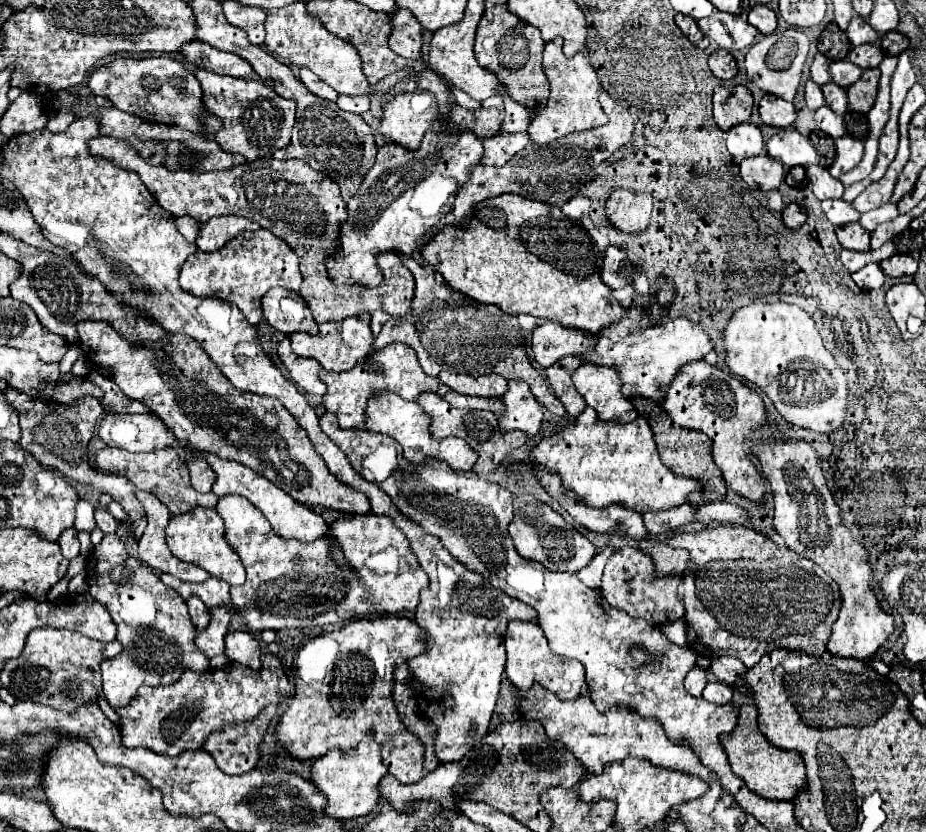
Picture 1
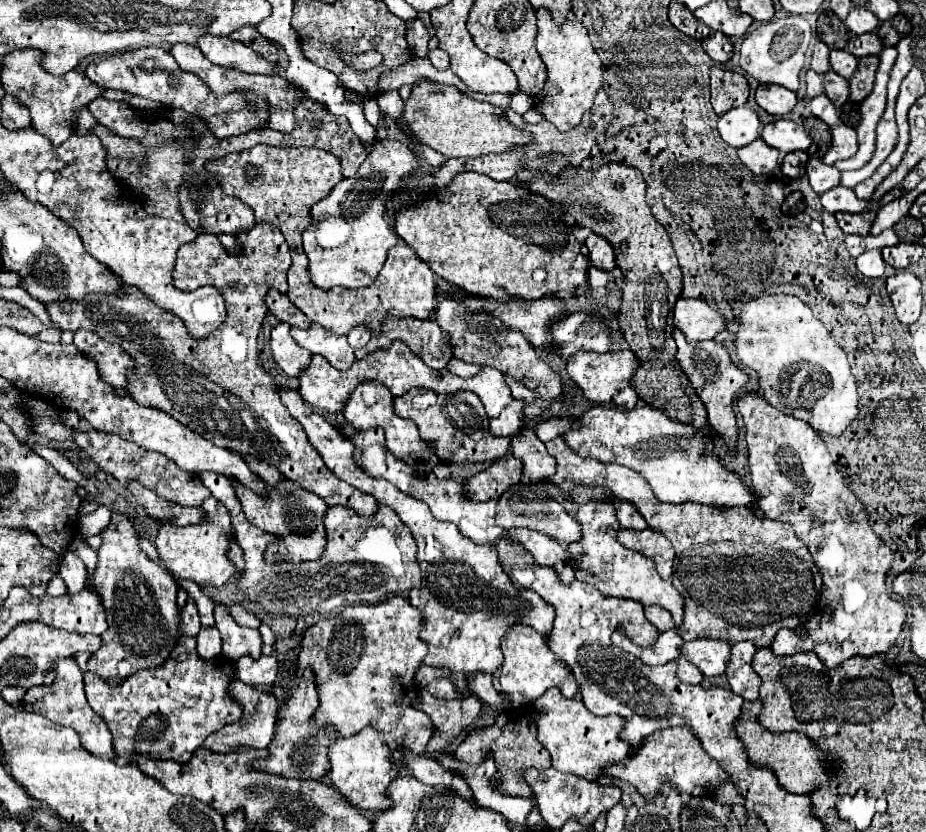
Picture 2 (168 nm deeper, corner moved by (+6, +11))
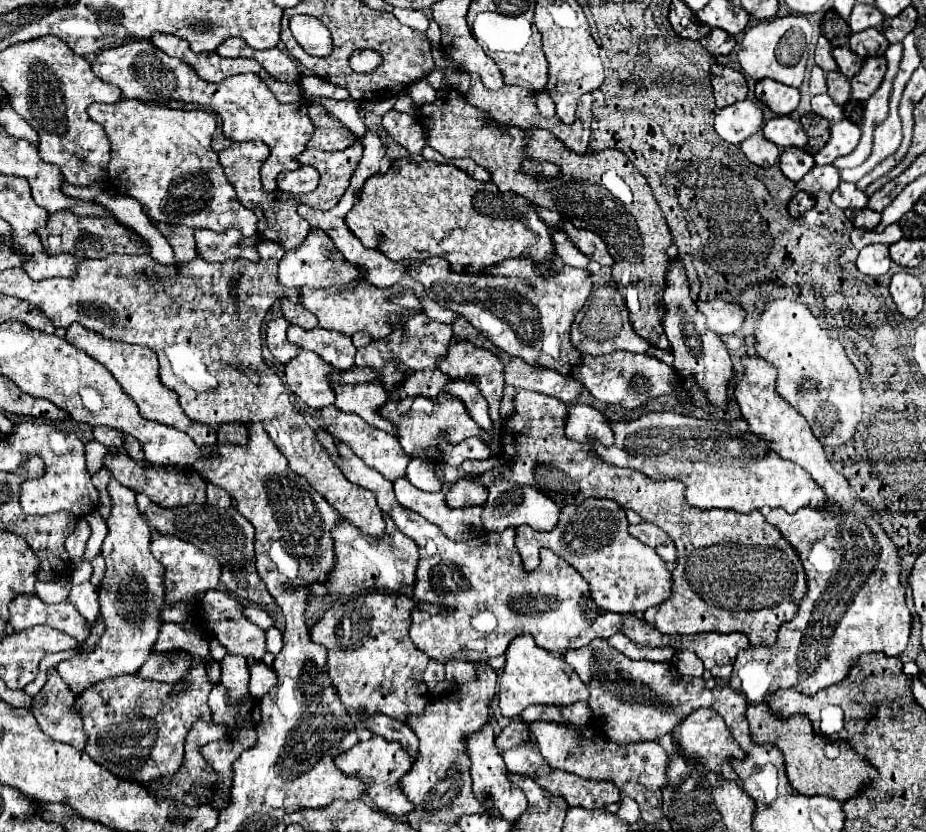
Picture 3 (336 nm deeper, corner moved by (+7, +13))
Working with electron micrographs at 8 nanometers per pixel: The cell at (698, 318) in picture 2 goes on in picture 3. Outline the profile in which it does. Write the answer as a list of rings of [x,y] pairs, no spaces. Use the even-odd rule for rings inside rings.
[[[697,300],[695,302],[701,310],[701,314],[707,318],[709,322],[709,330],[713,330],[715,334],[723,336],[723,334],[733,334],[741,328],[745,312],[741,306],[733,304],[733,302],[725,302],[725,300]]]

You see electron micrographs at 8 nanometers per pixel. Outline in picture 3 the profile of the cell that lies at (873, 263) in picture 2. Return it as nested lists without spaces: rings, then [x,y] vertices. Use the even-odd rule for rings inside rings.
[[[871,244],[859,252],[857,268],[861,274],[881,276],[889,270],[889,266],[891,266],[891,258],[885,244]]]

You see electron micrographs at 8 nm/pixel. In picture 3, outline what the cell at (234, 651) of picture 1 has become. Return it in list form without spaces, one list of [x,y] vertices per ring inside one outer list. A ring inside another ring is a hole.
[[[209,590],[205,594],[205,598],[201,600],[197,614],[199,614],[199,624],[207,632],[215,632],[215,636],[227,648],[229,654],[239,654],[239,656],[245,656],[245,658],[261,660],[263,654],[267,652],[265,650],[265,632],[259,626],[251,624],[243,616],[243,606],[237,600],[233,600],[229,594],[221,592],[221,590]]]

